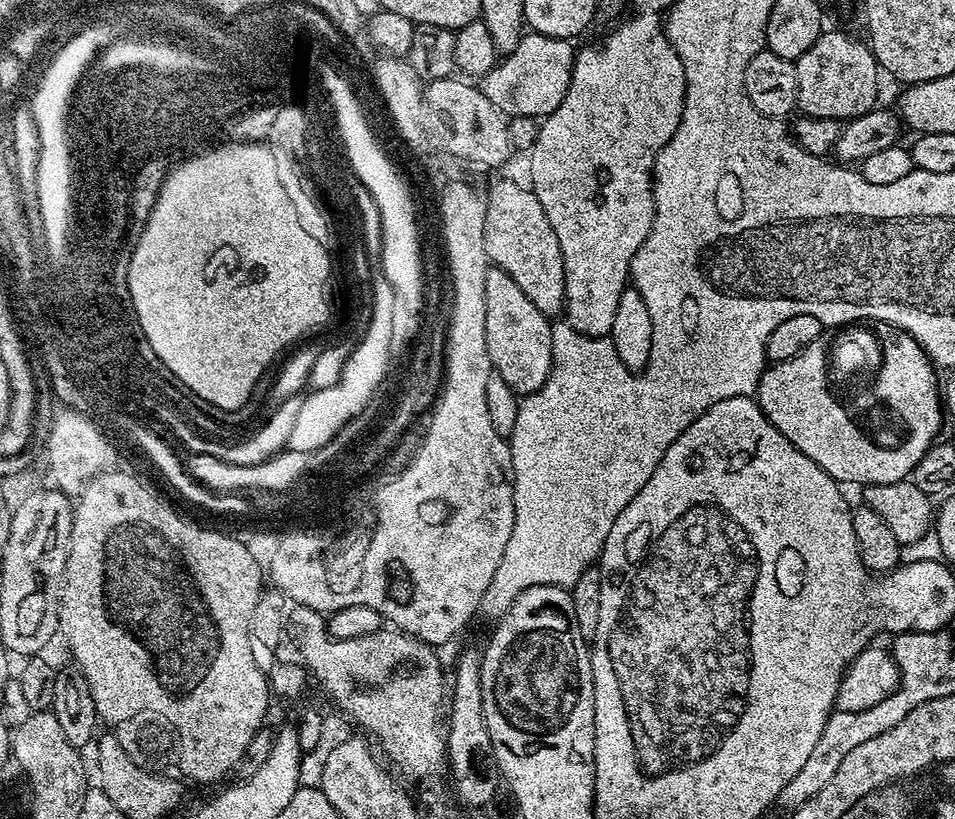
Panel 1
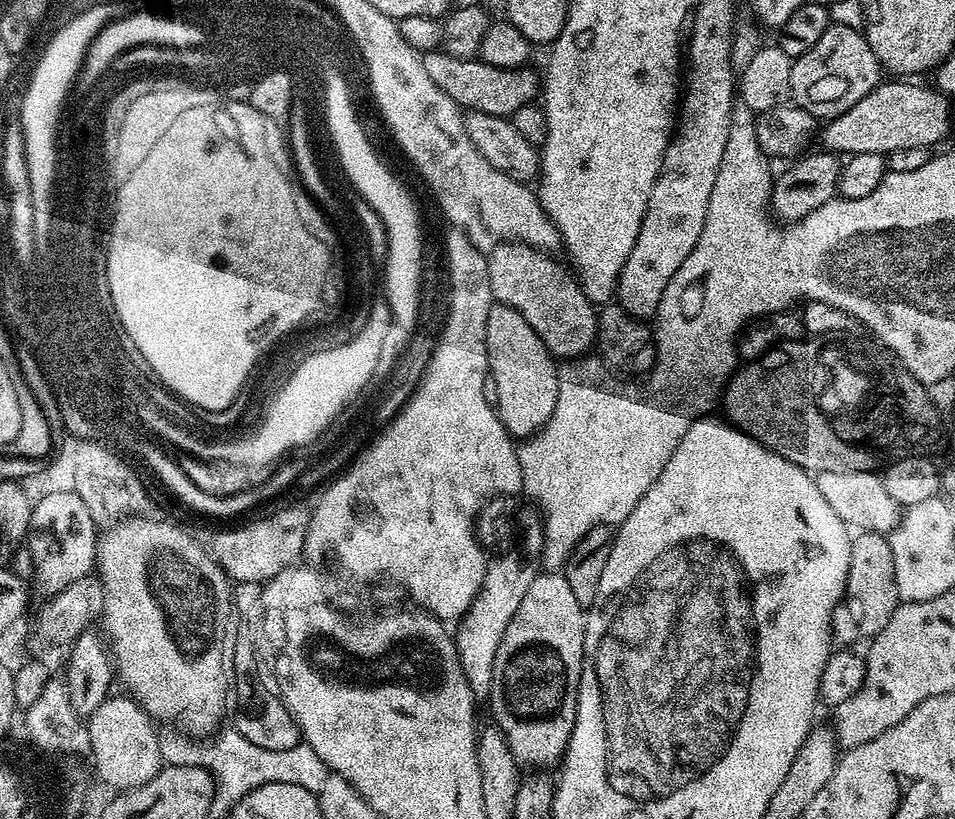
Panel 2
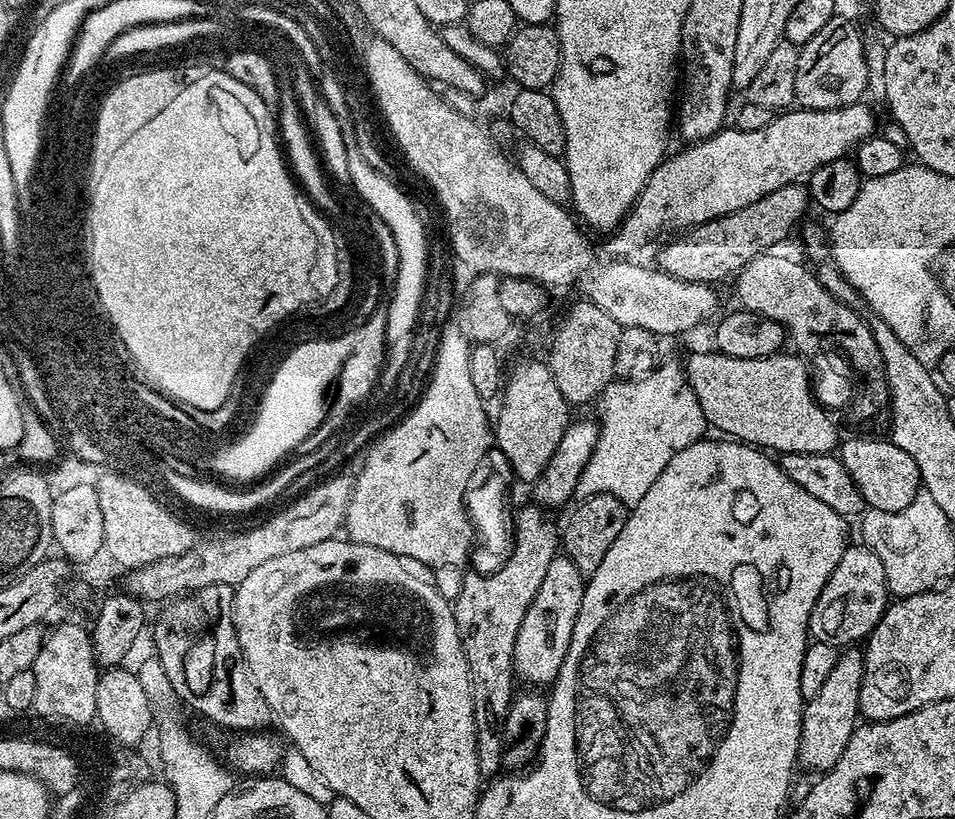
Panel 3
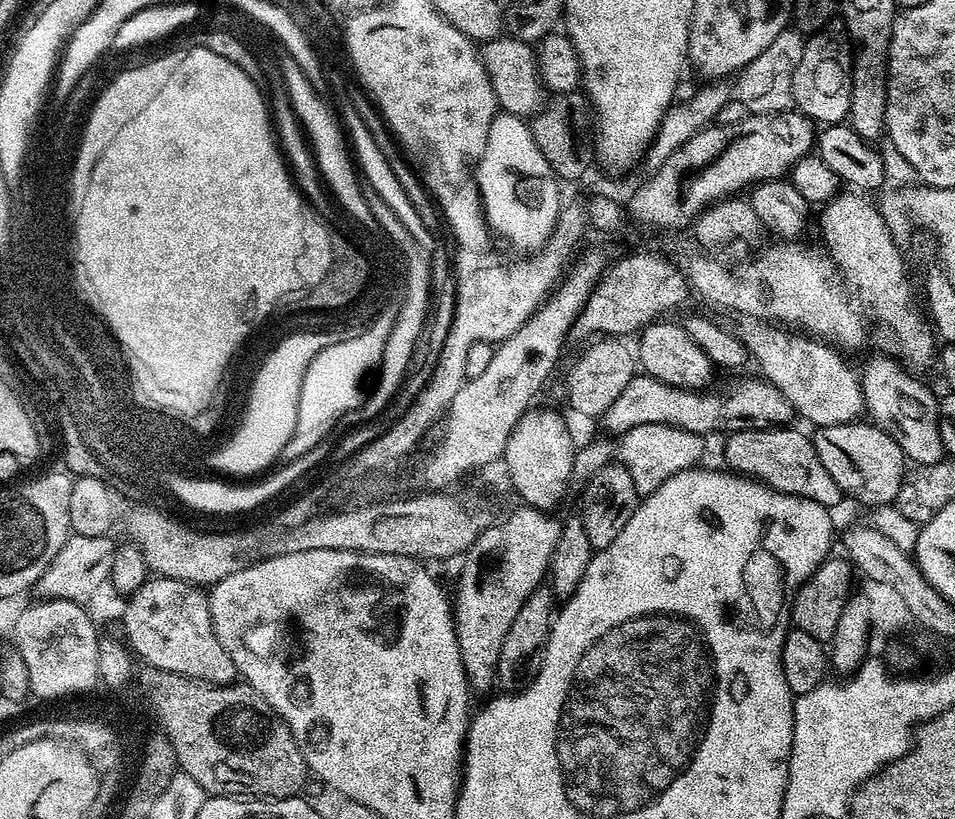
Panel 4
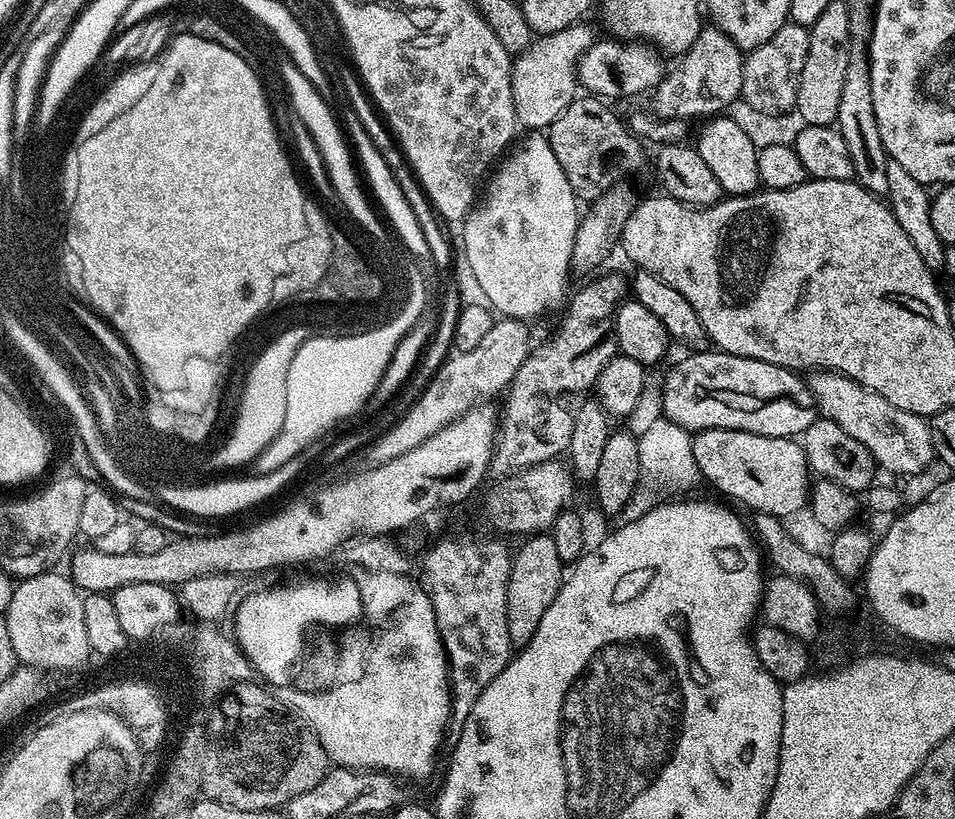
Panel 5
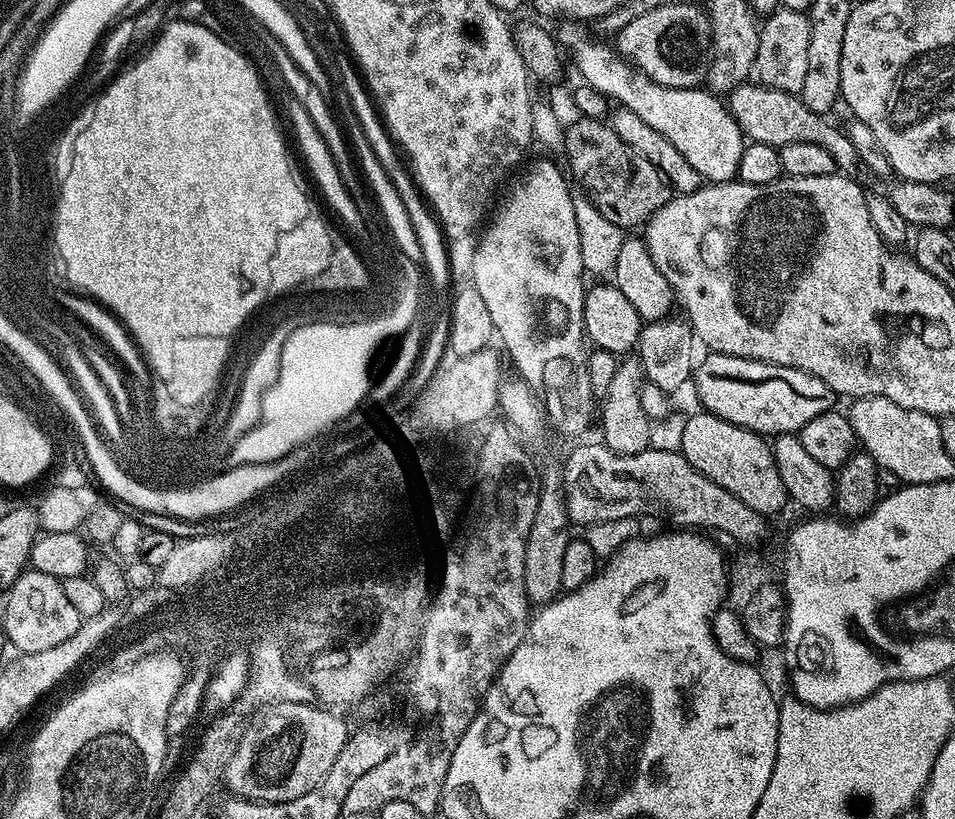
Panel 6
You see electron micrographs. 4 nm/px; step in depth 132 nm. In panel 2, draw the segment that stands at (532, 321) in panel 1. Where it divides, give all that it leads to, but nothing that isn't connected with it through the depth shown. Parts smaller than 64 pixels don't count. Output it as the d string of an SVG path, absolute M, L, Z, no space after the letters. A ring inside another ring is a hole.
M497 302L493 303L486 318L486 354L488 375L497 386L494 407L504 429L513 438L536 435L550 414L554 414L554 402L558 402L560 374L557 361L517 309Z

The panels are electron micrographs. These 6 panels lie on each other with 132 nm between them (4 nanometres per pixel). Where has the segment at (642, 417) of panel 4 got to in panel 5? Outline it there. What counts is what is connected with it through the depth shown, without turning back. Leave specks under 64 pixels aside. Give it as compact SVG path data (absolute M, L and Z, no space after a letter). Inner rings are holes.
M705 350L702 352L692 352L688 354L685 360L680 360L672 369L667 369L664 378L664 416L669 420L673 420L678 426L687 428L689 432L695 434L706 430L707 428L725 428L726 430L742 430L750 434L762 434L763 436L787 436L789 438L799 437L808 429L812 423L818 419L818 409L816 399L812 397L812 389L807 383L804 384L799 380L797 373L791 368L783 368L777 364L770 362L762 362L754 358L746 358L745 356L735 356L729 352L721 352L719 350Z

